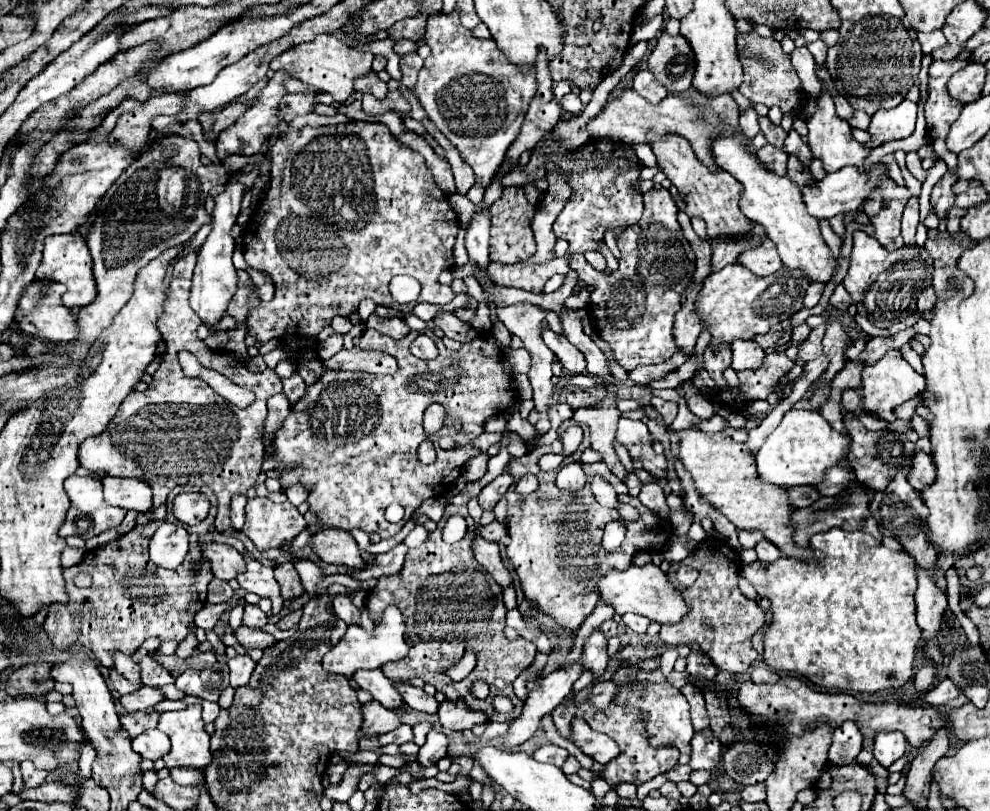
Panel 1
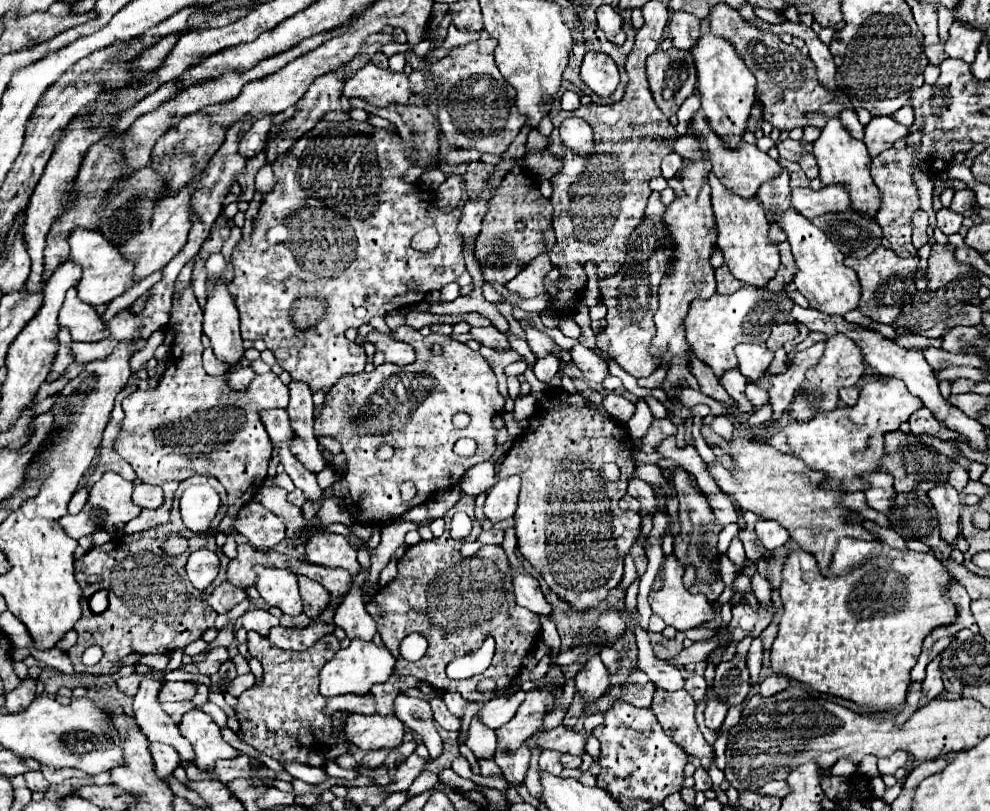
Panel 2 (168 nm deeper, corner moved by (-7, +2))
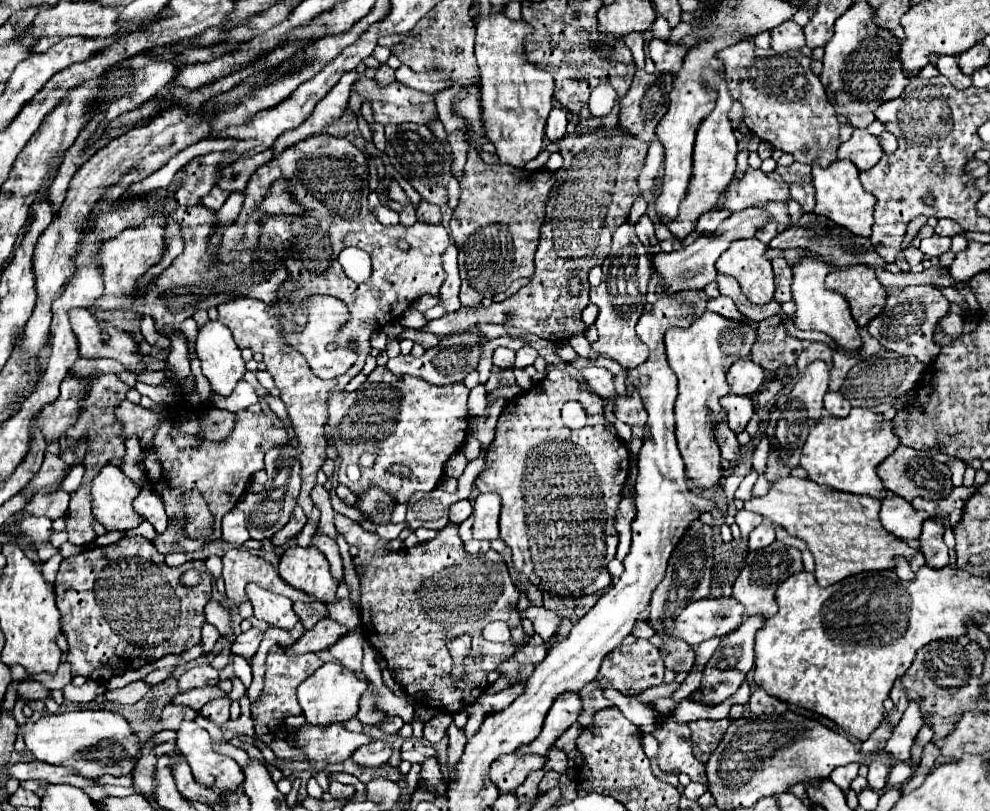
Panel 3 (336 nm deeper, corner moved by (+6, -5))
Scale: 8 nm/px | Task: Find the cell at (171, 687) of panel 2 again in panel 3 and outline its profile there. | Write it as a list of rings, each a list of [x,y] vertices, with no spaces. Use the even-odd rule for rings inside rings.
[[[205,686],[205,688],[195,688],[195,690],[189,690],[189,692],[179,692],[175,698],[173,698],[173,704],[183,704],[183,706],[189,706],[193,710],[201,710],[209,700],[213,698],[225,698],[227,694],[221,690],[221,688],[213,688],[213,686]]]

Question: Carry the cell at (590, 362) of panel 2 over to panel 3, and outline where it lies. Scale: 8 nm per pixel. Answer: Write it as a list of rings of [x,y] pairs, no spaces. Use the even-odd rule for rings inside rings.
[[[587,366],[587,368],[583,368],[583,376],[585,376],[589,388],[595,394],[599,394],[605,400],[613,398],[613,394],[615,394],[615,382],[613,382],[615,376],[609,370],[599,368],[599,366]]]

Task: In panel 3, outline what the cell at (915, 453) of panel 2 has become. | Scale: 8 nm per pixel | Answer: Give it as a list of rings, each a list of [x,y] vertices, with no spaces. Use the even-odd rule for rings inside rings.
[[[899,446],[877,470],[879,478],[885,484],[885,490],[891,490],[899,496],[903,496],[905,500],[913,500],[913,498],[925,498],[925,500],[941,500],[947,498],[953,490],[953,482],[951,482],[951,470],[937,462],[933,458],[931,452],[919,452],[907,446]]]

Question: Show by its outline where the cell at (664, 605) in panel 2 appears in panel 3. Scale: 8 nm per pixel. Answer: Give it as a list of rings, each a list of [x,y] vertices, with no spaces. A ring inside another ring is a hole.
[[[733,596],[703,598],[691,602],[675,620],[671,636],[697,646],[713,636],[725,636],[737,630],[743,622],[745,608]]]

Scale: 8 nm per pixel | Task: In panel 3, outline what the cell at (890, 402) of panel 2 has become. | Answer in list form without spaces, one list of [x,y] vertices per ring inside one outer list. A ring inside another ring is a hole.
[[[853,408],[847,418],[821,418],[817,426],[809,430],[809,438],[803,446],[801,466],[807,470],[809,478],[831,490],[841,490],[849,494],[869,494],[875,498],[885,498],[885,488],[877,476],[877,466],[887,456],[891,456],[899,446],[893,434],[893,424],[885,422],[881,414],[867,408]]]

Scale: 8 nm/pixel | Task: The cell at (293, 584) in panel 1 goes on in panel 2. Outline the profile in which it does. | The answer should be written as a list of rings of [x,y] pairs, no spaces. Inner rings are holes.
[[[298,575],[298,585],[300,585],[300,597],[304,603],[304,613],[308,617],[316,617],[322,609],[326,609],[326,605],[330,603],[330,595],[328,591],[324,591],[324,587],[320,587],[320,583]]]

